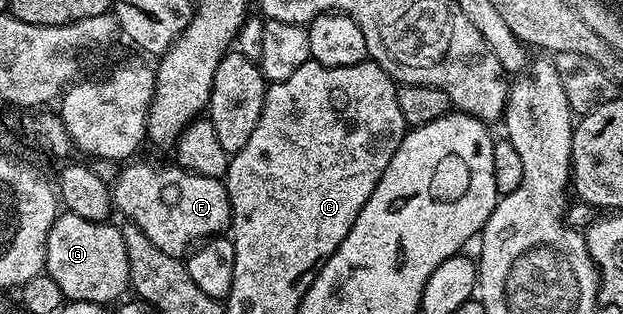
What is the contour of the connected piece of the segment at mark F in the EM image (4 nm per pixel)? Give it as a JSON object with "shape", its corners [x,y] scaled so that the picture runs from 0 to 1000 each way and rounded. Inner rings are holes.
{"shape":[[[207,516],[191,535],[185,561],[180,599],[180,653],[188,675],[194,672],[204,707],[213,710],[260,806],[273,806],[284,818],[303,809],[305,793],[313,790],[323,768],[337,761],[340,752],[358,752],[368,732],[372,707],[372,656],[366,637],[366,599],[352,570],[324,564],[292,535],[271,525],[262,532],[257,519],[218,519]]]}

